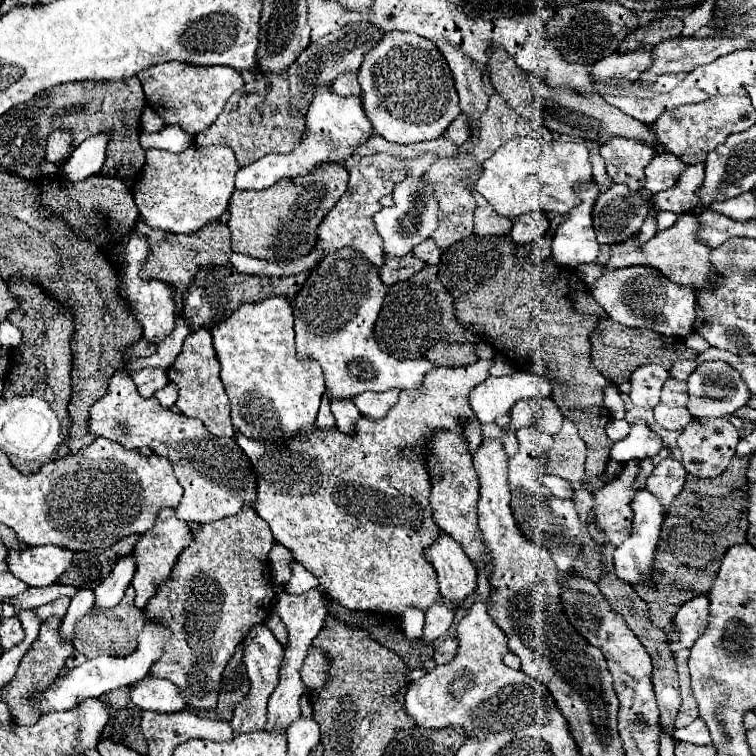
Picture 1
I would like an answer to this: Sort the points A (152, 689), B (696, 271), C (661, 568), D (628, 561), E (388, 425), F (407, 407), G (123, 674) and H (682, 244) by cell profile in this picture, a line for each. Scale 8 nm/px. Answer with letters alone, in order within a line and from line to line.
A
B H
C
D
E F
G

